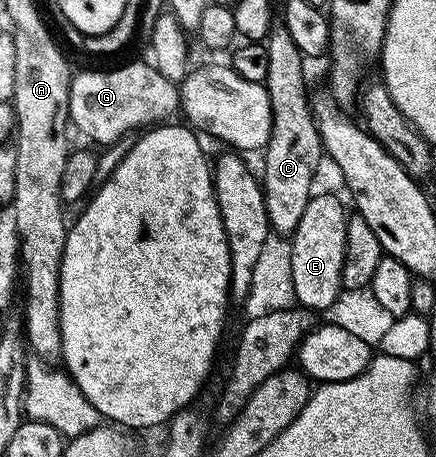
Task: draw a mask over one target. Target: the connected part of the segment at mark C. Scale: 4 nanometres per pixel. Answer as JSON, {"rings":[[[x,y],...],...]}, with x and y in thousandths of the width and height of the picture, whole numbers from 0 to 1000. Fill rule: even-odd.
{"rings":[[[651,57],[624,59],[622,70],[615,72],[610,83],[612,116],[617,118],[617,162],[608,177],[612,186],[612,204],[617,206],[617,223],[622,225],[622,239],[626,241],[626,276],[622,278],[622,300],[612,313],[603,341],[603,385],[599,376],[599,400],[603,405],[603,440],[612,453],[612,486],[624,501],[631,499],[640,508],[658,508],[656,512],[674,510],[677,497],[690,486],[690,468],[700,468],[700,451],[713,440],[711,400],[718,392],[718,376],[727,365],[729,354],[739,350],[745,339],[741,330],[741,304],[732,300],[732,276],[722,258],[722,245],[713,236],[716,212],[704,210],[704,166],[695,160],[695,138],[700,138],[700,125],[686,114],[681,98],[663,79],[663,66]]]}

